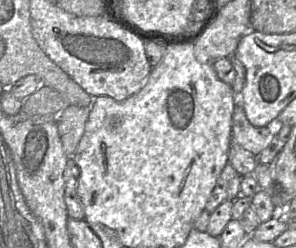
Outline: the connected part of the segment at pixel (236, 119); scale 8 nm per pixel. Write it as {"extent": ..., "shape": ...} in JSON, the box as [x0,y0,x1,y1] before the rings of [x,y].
{"extent":[232,93,274,155],"shape":[[[234,93],[234,105],[237,106],[234,107],[232,118],[233,141],[251,154],[258,155],[269,145],[274,135],[266,126],[255,127],[249,122],[242,105],[241,93]]]}

